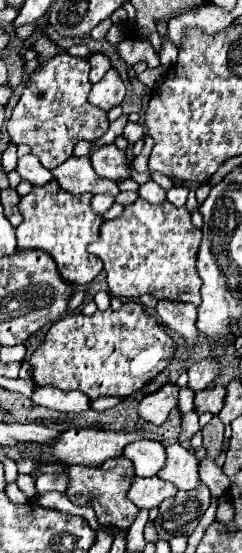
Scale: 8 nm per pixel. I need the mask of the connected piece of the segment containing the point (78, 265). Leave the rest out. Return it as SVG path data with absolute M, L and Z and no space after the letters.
M51 180L45 186L33 186L33 190L21 198L19 212L23 222L17 228L17 250L47 252L55 260L59 276L69 284L89 284L103 270L101 258L87 252L87 246L97 240L103 222L103 218L91 210L91 194L69 194Z

